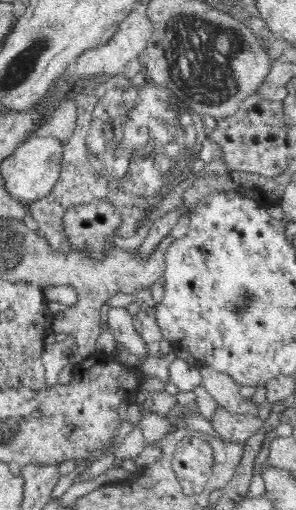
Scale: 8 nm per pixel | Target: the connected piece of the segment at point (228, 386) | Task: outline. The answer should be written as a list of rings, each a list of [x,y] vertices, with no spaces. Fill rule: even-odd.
[[[199,366],[203,378],[203,387],[217,400],[219,406],[238,415],[257,415],[257,404],[240,394],[240,386],[229,374],[213,370],[211,367]]]

